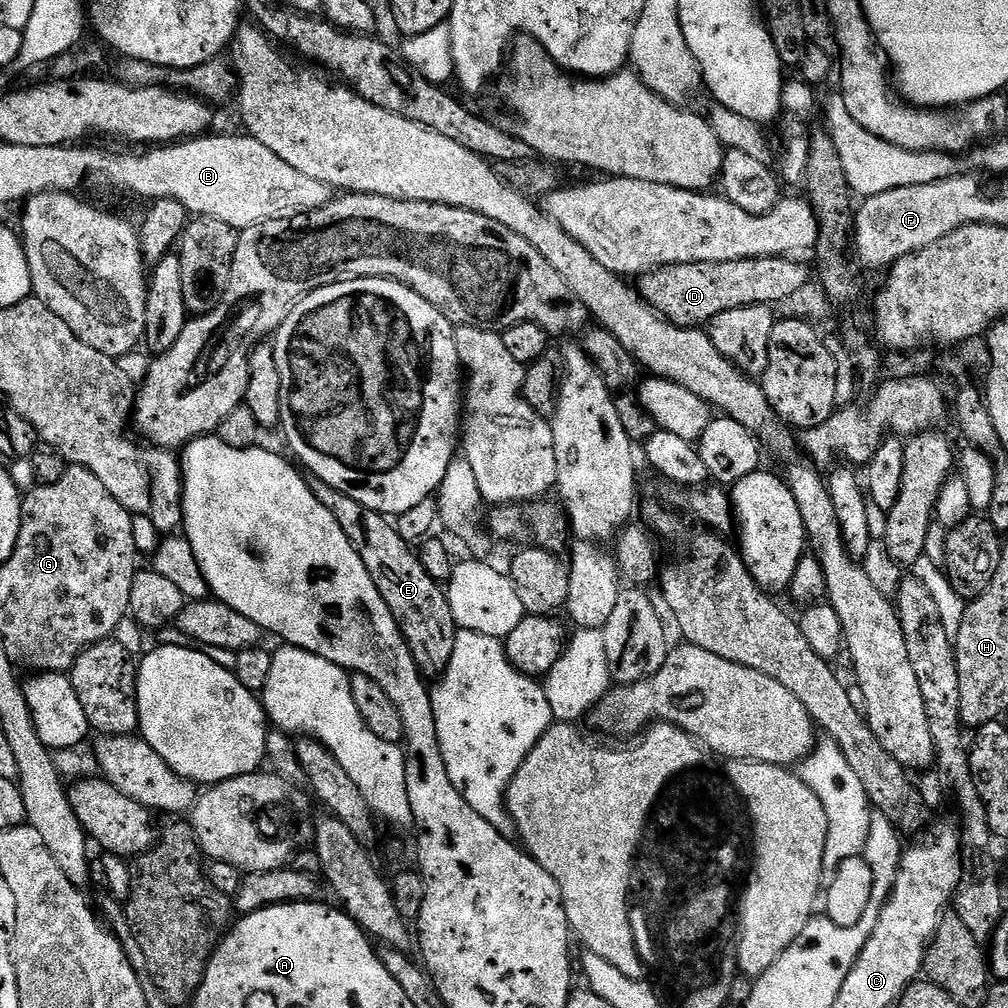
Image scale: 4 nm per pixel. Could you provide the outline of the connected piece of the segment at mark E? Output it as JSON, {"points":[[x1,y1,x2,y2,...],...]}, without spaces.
{"points":[[313,479,311,486,318,502,322,502,322,506,334,514,346,538,350,538,374,586,378,586,386,606,390,606,396,615,421,672,428,678,439,677,448,669,458,631,447,591,442,587,441,581,435,580,426,572,413,545,402,540,395,523,389,517,362,506,362,502,354,502,354,498,326,486,326,482,321,480]]}

